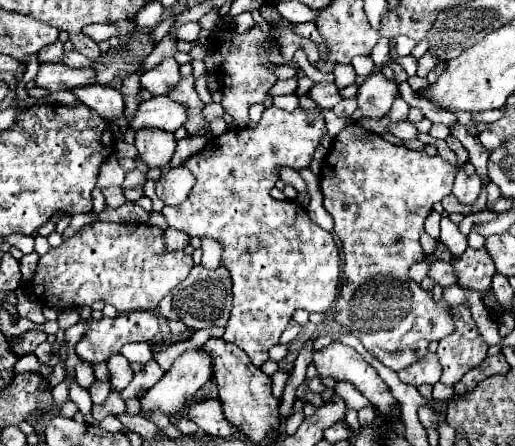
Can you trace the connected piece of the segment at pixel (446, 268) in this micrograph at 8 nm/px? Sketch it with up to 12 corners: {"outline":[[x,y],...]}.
{"outline":[[434,260],[428,276],[448,288],[458,282],[454,266]]}

